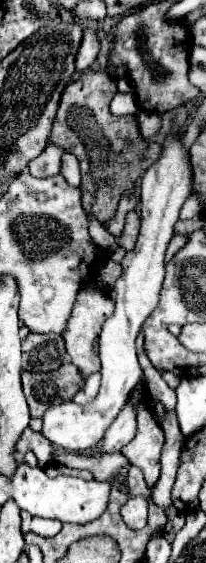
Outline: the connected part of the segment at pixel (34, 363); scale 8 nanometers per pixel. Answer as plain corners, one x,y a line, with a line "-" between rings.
30,333
22,341
22,365
28,371
54,371
62,365
64,353
64,339
56,333

